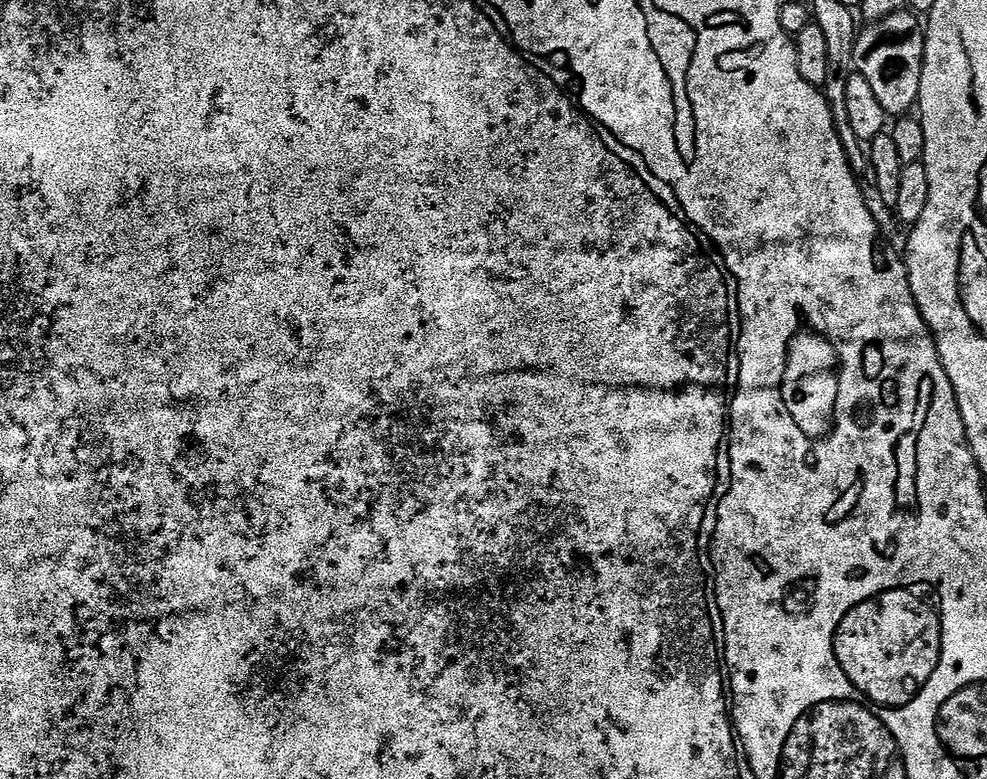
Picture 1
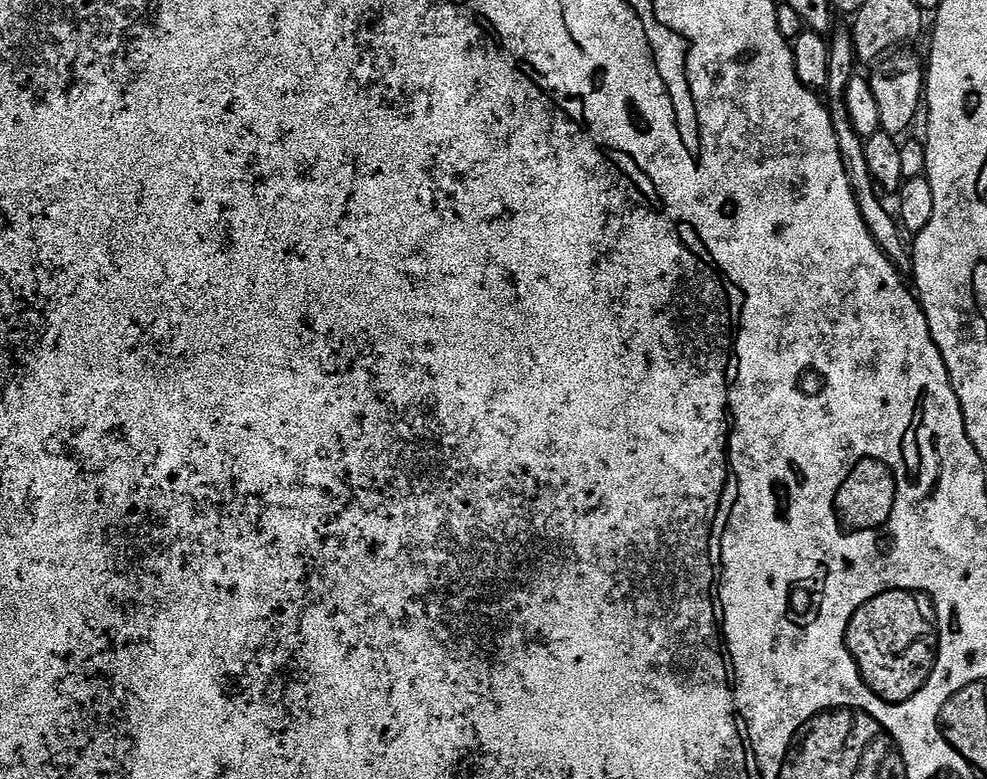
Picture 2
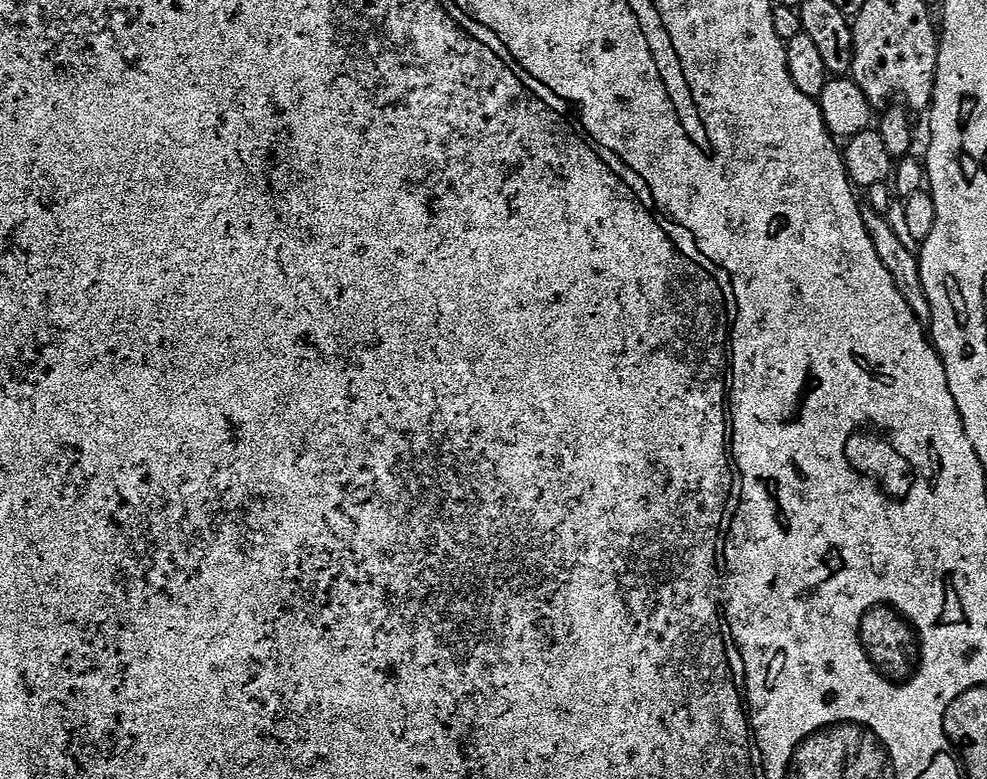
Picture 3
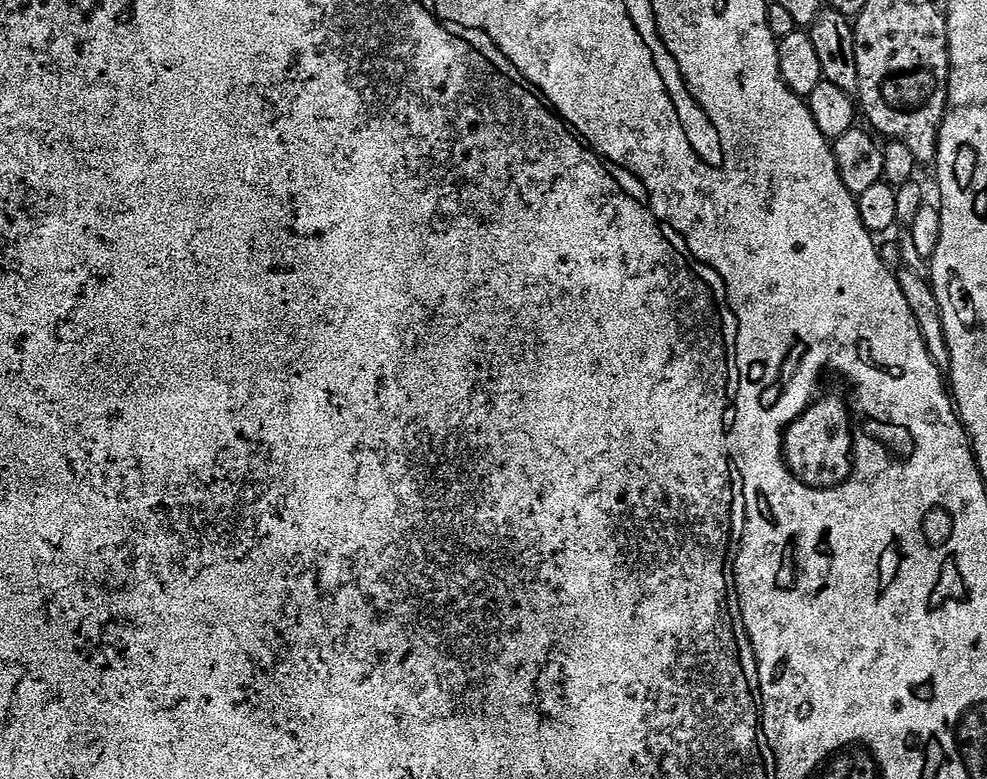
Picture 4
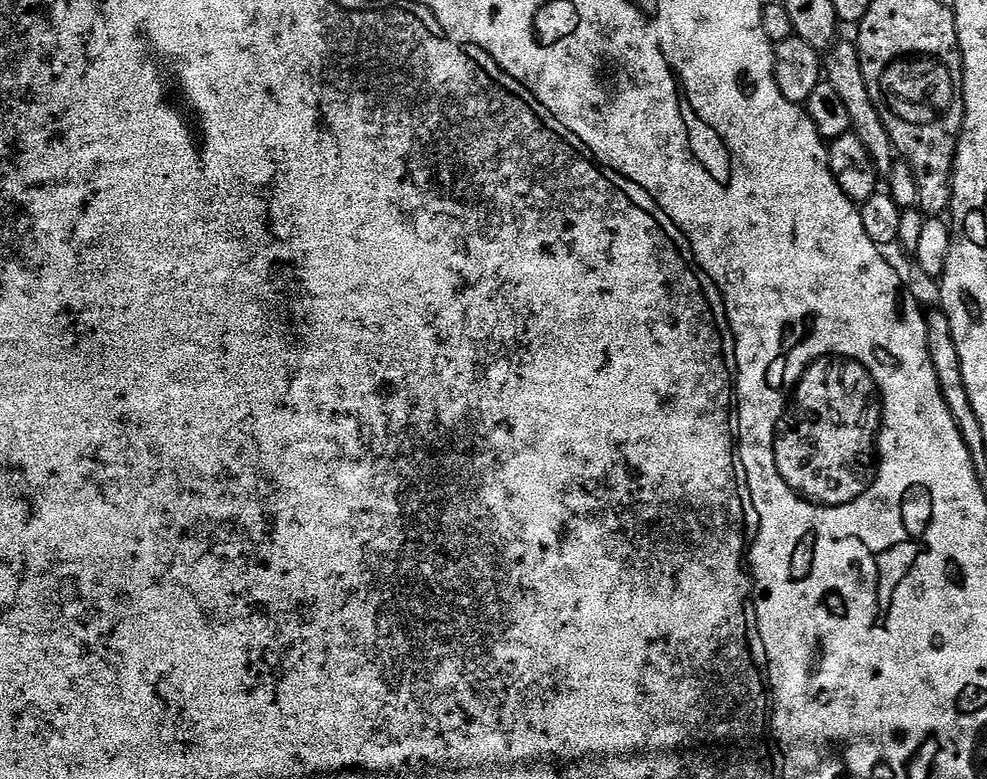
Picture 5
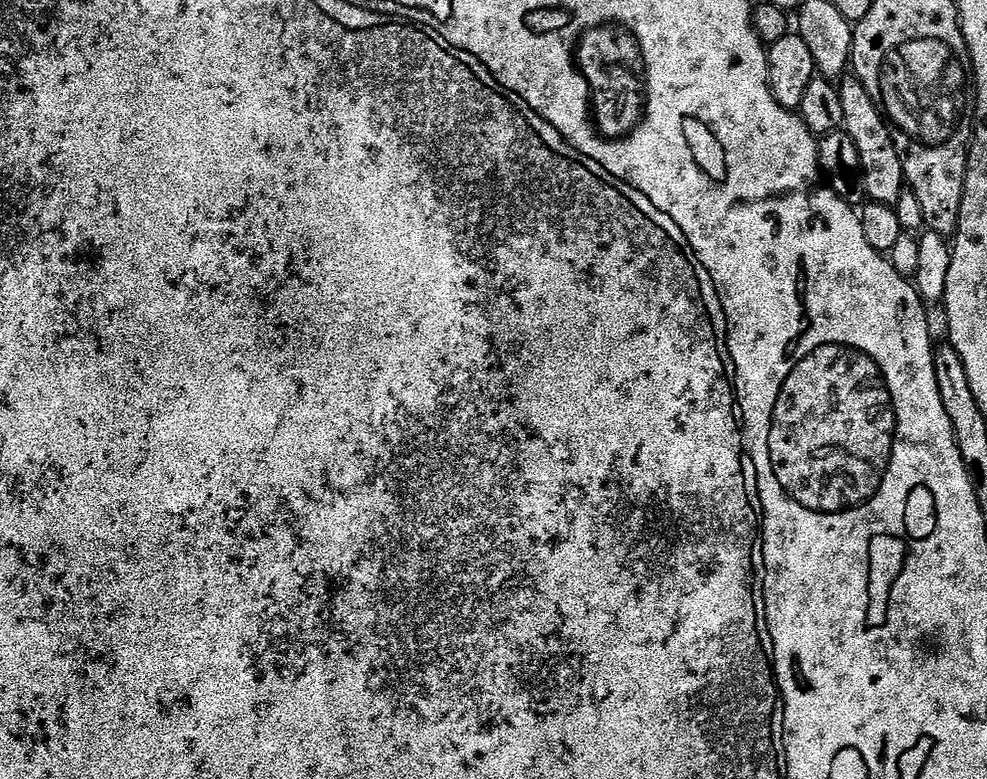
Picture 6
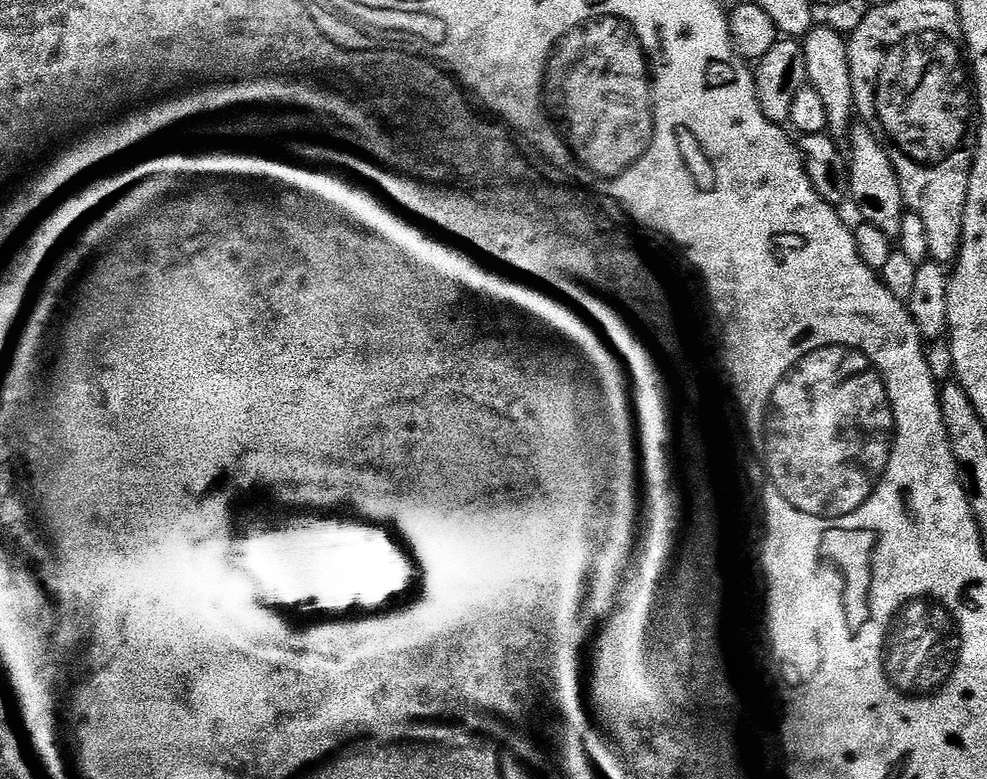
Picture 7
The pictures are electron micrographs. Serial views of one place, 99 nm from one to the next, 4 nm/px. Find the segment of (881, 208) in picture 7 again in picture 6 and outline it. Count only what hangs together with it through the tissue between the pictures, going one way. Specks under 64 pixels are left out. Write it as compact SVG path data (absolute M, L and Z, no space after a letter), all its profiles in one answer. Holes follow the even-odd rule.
M848 74L839 81L840 97L842 98L842 131L858 146L858 162L862 162L862 186L864 195L871 203L895 206L898 198L906 190L906 181L902 162L898 158L898 150L892 141L888 125L884 123L883 114L874 106L874 98L862 86L855 74Z

